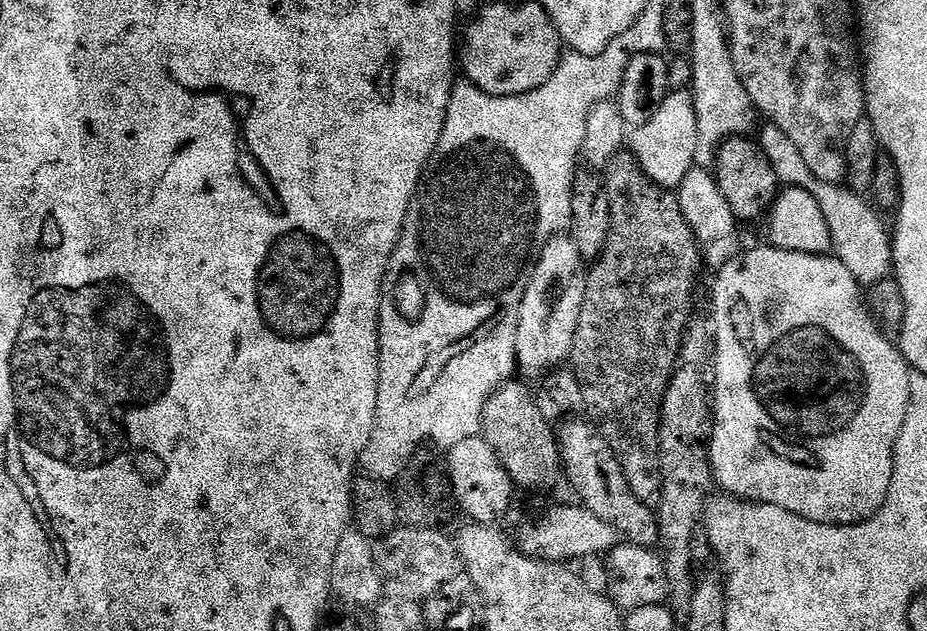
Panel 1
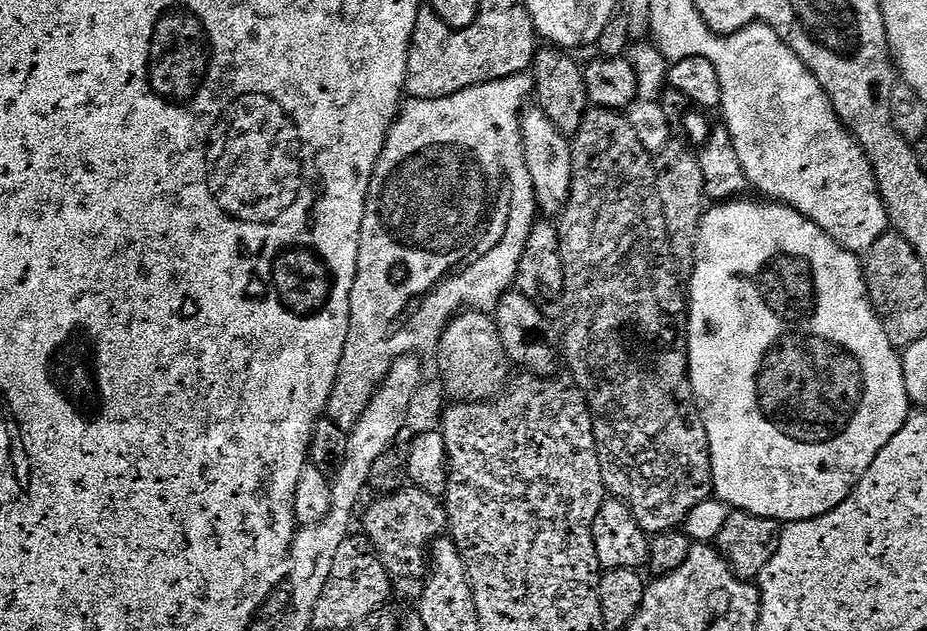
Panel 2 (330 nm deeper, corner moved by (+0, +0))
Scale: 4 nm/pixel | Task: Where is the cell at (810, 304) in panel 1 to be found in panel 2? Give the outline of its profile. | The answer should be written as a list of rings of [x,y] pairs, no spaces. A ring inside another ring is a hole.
[[[733,198],[727,202],[713,203],[706,213],[704,213],[704,231],[700,231],[700,239],[695,245],[696,265],[693,266],[693,276],[689,286],[689,380],[692,382],[693,394],[696,396],[696,404],[700,408],[701,418],[704,419],[706,434],[708,435],[710,458],[712,459],[712,491],[715,499],[721,500],[722,503],[727,504],[730,509],[737,512],[749,512],[755,516],[761,516],[762,518],[770,518],[771,520],[779,520],[793,524],[799,520],[818,518],[822,514],[834,510],[834,506],[841,504],[841,502],[855,490],[858,486],[858,482],[866,474],[866,470],[870,470],[870,462],[874,462],[874,458],[878,458],[882,446],[886,446],[886,442],[890,442],[890,438],[894,438],[894,434],[898,434],[898,430],[902,430],[902,426],[908,421],[910,415],[910,401],[906,394],[904,362],[901,353],[890,342],[890,338],[884,329],[884,323],[880,321],[872,305],[868,303],[868,288],[864,284],[864,270],[861,257],[855,252],[848,252],[842,245],[837,244],[834,237],[827,236],[826,233],[824,233],[823,227],[821,227],[815,219],[804,216],[800,212],[795,212],[794,209],[788,207],[787,204],[781,204],[779,202],[760,202],[764,204],[755,204],[752,200],[744,199],[748,198]]]

